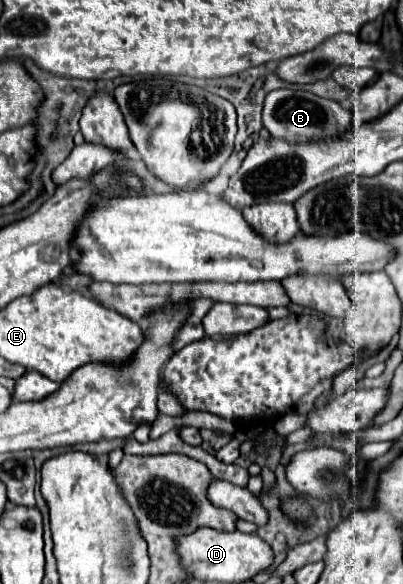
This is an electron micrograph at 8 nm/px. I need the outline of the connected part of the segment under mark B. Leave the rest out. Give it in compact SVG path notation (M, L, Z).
M278 88L272 90L266 100L264 100L264 110L262 110L262 122L268 128L268 132L274 138L284 138L290 142L300 142L300 140L326 140L330 136L336 136L344 132L350 124L352 114L348 116L348 110L342 108L342 104L334 100L320 98L312 92L304 90L294 90L294 88Z

